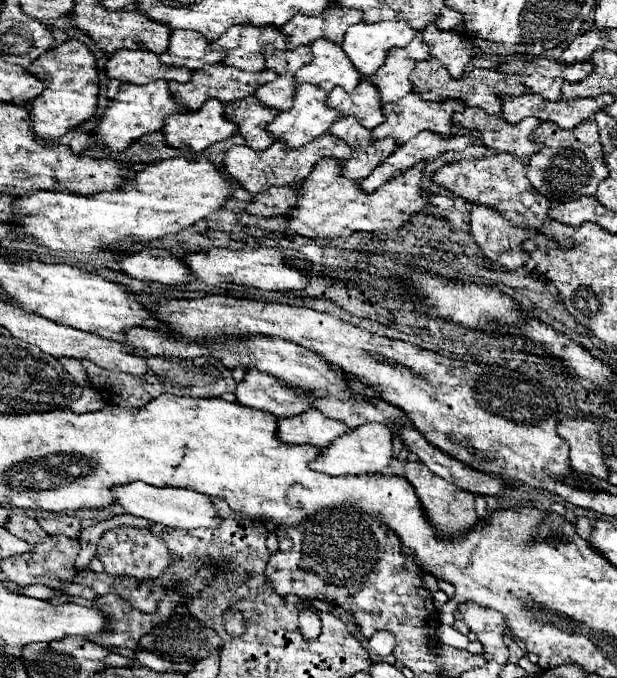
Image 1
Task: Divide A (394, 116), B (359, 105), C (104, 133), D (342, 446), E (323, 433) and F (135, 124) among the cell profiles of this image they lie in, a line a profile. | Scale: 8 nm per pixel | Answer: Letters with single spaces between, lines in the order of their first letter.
A
B
C F
D
E

